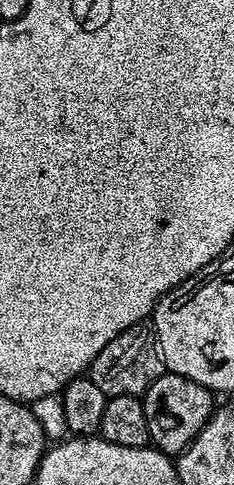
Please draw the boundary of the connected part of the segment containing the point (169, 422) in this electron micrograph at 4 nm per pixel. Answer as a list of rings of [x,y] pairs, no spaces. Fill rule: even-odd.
[[[167,372],[150,384],[142,397],[151,445],[169,456],[179,456],[196,439],[214,409],[213,391],[186,376]]]

